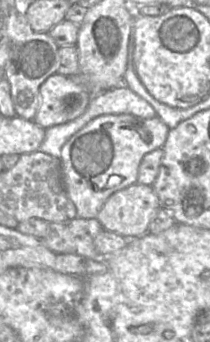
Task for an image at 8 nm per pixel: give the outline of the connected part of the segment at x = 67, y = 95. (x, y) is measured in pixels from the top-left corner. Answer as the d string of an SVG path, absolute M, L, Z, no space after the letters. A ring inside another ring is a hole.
M53 74L40 86L40 104L34 122L44 129L72 121L87 109L92 95L72 77Z

